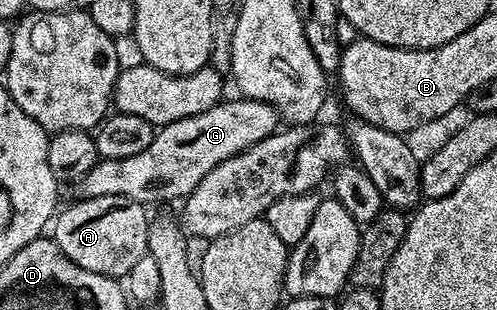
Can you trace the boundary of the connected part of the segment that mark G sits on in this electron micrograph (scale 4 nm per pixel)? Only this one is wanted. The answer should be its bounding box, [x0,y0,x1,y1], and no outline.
[81,98,280,205]

